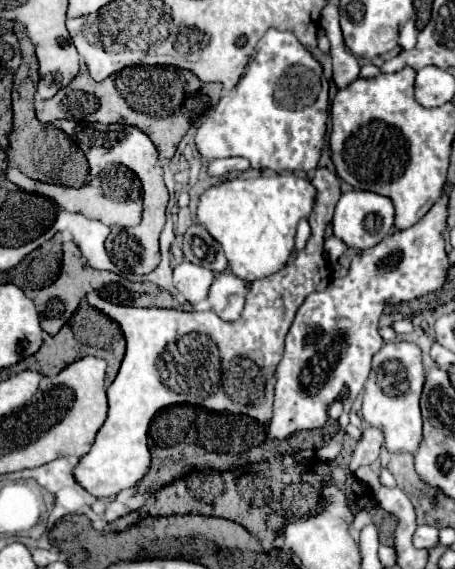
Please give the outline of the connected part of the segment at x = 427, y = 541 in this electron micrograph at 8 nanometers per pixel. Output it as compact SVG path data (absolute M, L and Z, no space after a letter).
M417 526L415 534L413 534L413 546L415 548L433 548L437 546L439 540L439 530L435 526Z

